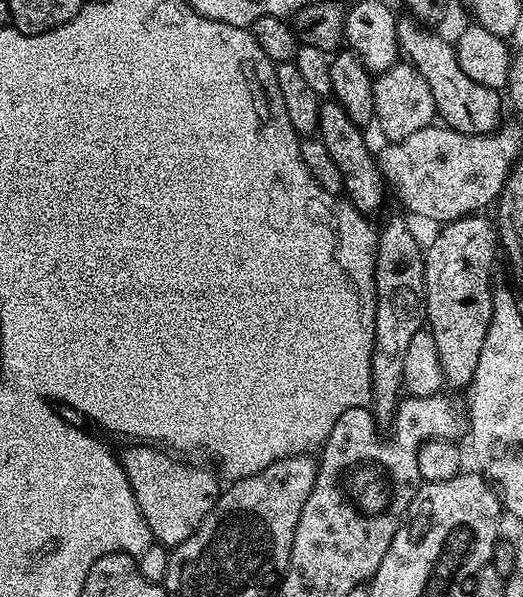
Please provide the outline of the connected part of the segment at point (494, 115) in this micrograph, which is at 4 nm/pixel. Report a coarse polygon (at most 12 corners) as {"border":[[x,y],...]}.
{"border":[[398,18],[401,55],[417,67],[444,126],[490,135],[502,92],[459,69],[456,46]]}

